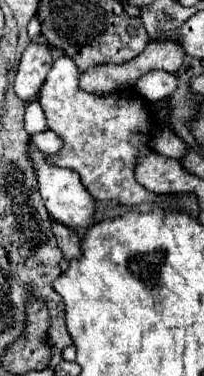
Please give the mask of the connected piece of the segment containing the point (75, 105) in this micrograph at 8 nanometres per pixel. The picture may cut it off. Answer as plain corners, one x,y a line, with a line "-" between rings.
57,55
39,93
39,103
45,111
49,129
63,139
63,149
51,155
51,161
55,165
75,169
93,199
117,199
123,205
155,201
155,193
139,185
133,175
135,159
147,149
149,135
153,131
147,103
137,97
133,89
123,89
111,95
85,93
79,89
79,75
81,71
73,61
69,61
69,57

